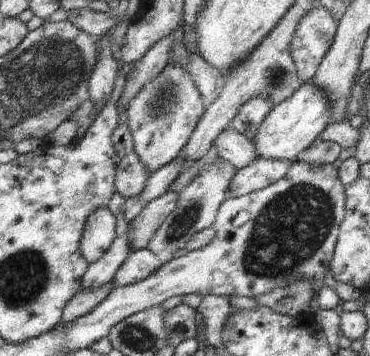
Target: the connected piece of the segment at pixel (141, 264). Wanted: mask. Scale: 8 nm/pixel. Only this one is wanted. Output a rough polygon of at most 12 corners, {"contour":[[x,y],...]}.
{"contour":[[145,248],[134,251],[115,274],[115,288],[147,279],[165,264]]}

